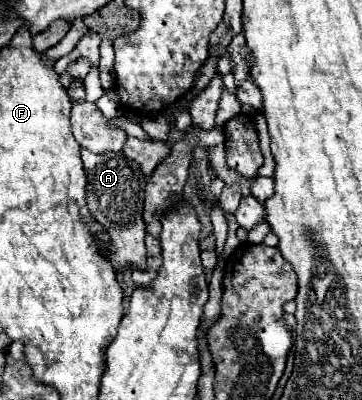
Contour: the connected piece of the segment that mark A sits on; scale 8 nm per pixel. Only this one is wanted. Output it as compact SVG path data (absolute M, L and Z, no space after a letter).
M81 149L81 159L87 175L87 207L91 215L105 227L115 251L119 253L119 271L125 263L145 267L145 223L141 211L147 179L143 171L123 153L97 155L87 149Z

